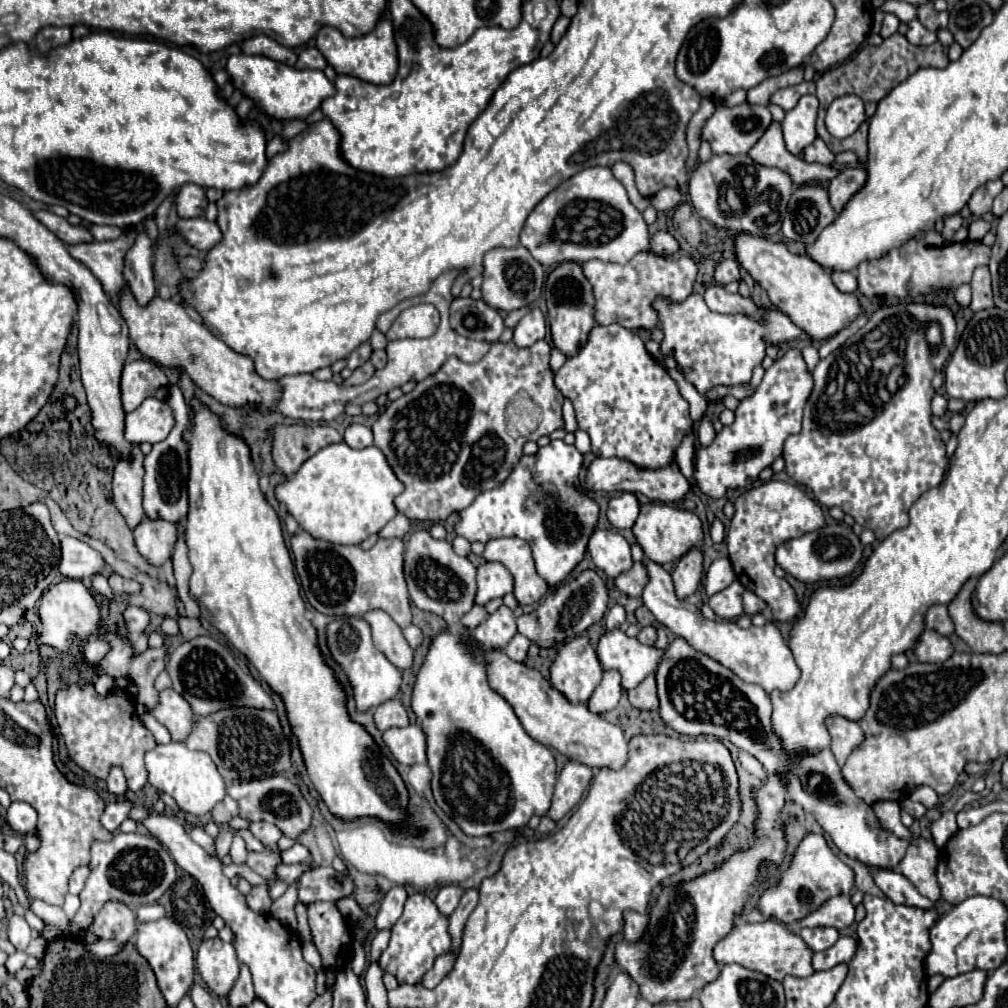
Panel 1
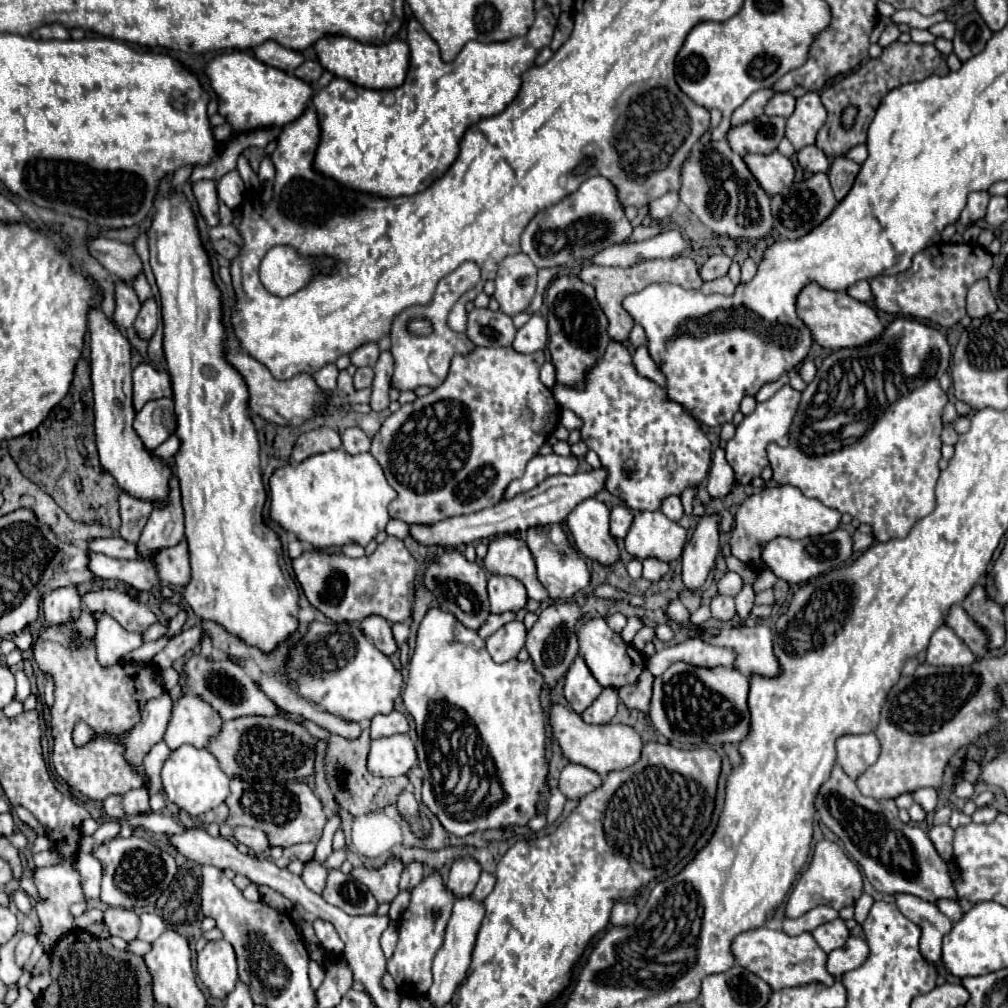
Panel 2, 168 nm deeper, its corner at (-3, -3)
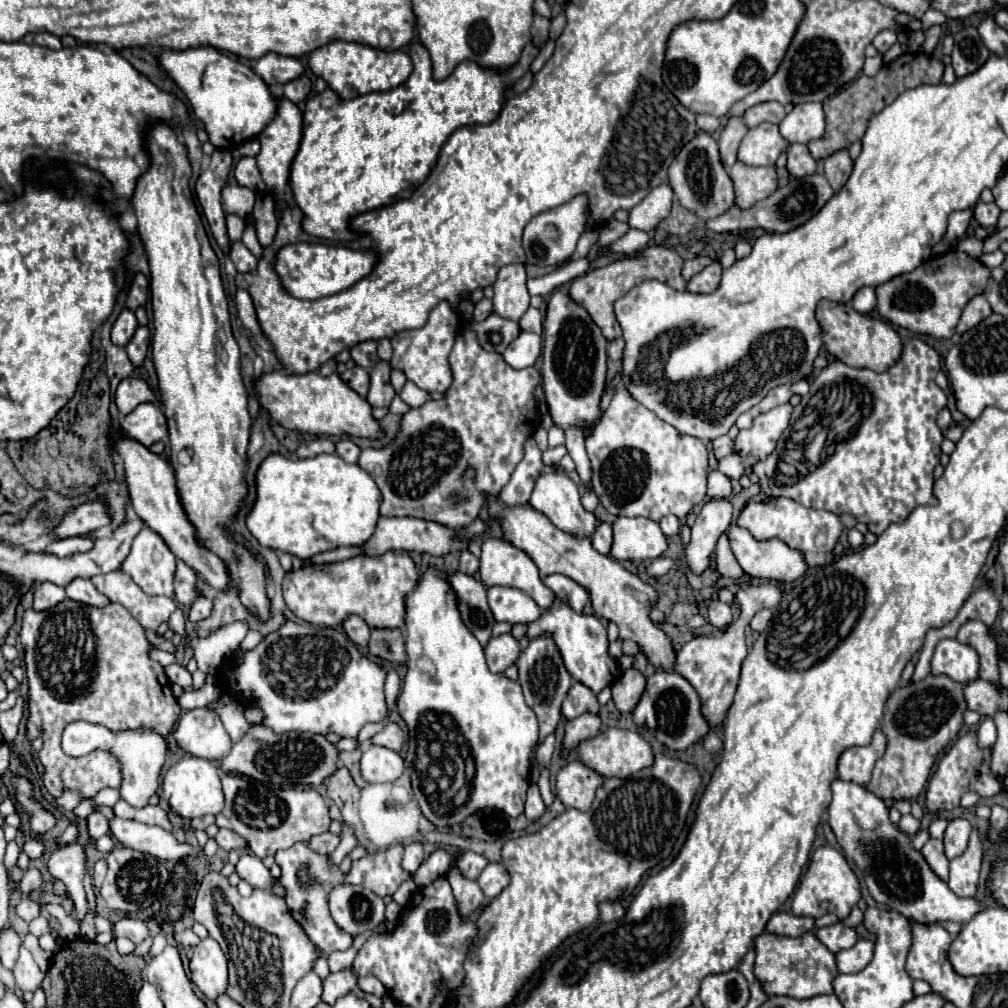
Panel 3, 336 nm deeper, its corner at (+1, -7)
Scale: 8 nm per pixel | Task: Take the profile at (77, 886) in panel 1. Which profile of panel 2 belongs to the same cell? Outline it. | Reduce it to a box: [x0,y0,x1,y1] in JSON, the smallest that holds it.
[78,855,102,899]

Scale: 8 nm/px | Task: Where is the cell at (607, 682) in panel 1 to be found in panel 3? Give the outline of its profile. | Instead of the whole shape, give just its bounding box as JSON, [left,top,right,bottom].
[564,713,602,753]

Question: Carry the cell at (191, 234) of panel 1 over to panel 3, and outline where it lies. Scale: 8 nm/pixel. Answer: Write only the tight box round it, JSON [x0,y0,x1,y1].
[230,241,256,273]

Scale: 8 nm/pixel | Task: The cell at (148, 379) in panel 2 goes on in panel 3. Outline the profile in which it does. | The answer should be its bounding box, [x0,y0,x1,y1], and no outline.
[116,377,156,415]

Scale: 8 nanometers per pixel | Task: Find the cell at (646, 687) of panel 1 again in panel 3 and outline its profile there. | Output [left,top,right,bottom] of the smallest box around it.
[612,669,646,713]

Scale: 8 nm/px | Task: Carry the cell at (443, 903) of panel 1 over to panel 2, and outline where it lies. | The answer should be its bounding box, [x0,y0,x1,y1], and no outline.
[448,857,482,897]

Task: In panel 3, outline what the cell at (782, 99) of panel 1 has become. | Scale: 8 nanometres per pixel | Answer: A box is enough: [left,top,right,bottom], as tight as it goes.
[744,103,786,127]

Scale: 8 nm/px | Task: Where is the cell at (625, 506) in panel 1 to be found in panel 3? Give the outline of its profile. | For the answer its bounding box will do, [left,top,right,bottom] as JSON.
[592,523,612,555]

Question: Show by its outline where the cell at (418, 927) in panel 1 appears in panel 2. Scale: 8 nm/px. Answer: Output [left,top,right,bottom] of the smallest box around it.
[388,871,454,999]

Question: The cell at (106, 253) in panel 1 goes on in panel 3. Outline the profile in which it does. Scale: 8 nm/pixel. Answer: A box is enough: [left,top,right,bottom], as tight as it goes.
[112,309,138,347]

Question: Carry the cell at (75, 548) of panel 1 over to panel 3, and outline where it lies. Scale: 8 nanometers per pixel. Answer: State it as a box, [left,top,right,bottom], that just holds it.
[120,527,176,595]

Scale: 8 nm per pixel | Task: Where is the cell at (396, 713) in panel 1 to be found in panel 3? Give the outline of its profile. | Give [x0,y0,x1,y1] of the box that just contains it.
[370,721,404,751]

